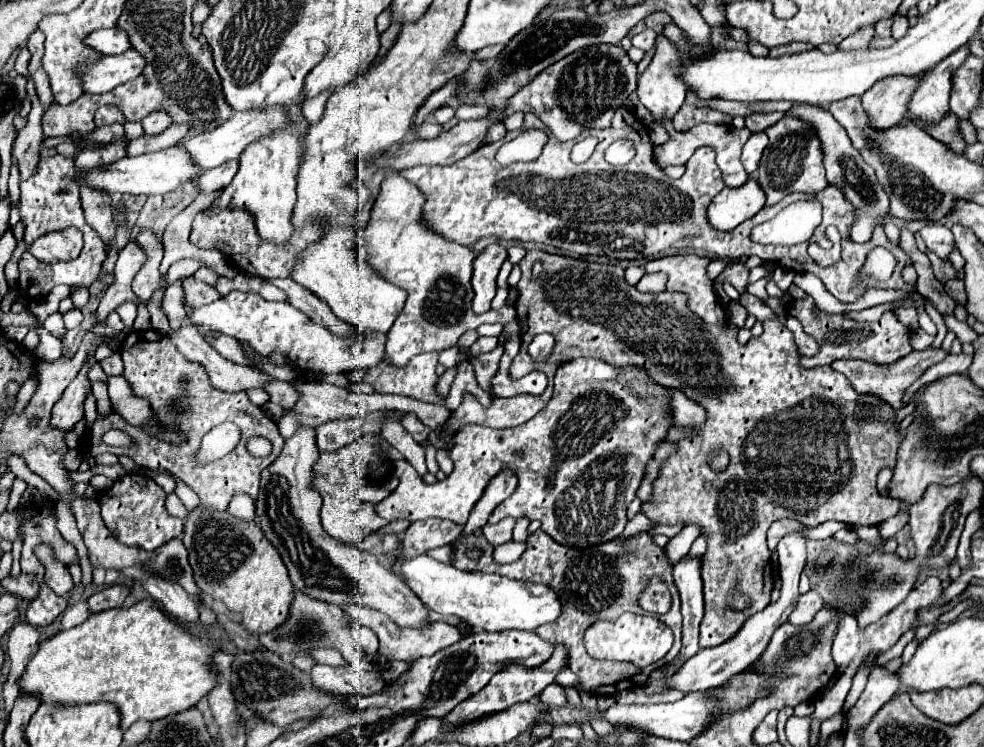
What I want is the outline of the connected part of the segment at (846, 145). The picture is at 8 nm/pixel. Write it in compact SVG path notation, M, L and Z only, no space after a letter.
M795 103L785 115L795 117L805 121L809 127L813 127L813 133L817 135L819 143L821 143L821 151L823 151L823 165L827 171L827 181L831 181L833 185L837 185L839 189L845 191L845 197L849 197L849 201L853 201L853 205L859 211L859 219L853 223L851 227L851 239L857 243L865 243L869 241L871 233L873 233L873 225L883 223L883 219L889 215L889 197L883 191L881 183L875 177L875 171L863 161L861 153L851 145L845 129L835 121L835 117L823 109L821 105L809 105L809 103Z

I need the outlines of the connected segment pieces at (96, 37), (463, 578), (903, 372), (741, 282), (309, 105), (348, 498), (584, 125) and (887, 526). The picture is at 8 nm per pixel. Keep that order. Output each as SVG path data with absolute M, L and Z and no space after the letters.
M119 27L113 29L99 29L93 31L85 43L93 49L97 49L103 55L115 55L115 53L125 53L131 47L131 41L127 37L127 33Z
M429 555L413 557L409 563L403 563L401 571L405 575L405 583L417 593L417 597L421 597L421 601L431 611L437 611L441 615L455 615L477 631L481 631L481 629L483 631L505 631L505 629L527 629L527 631L531 631L543 623L555 621L561 613L561 601L559 601L557 593L553 593L553 589L549 589L545 585L537 585L537 583L529 583L529 581L513 581L513 579L507 579L507 577L501 577L495 573L459 571L457 567L435 561Z
M925 349L925 351L911 351L909 355L897 359L895 363L889 363L889 365L875 365L875 363L869 363L869 361L863 361L863 359L837 359L831 363L831 367L839 373L843 373L849 383L859 391L859 393L875 393L877 397L881 397L883 401L887 401L889 405L893 407L901 407L903 405L903 395L905 391L935 363L943 361L947 357L947 351L943 349Z
M731 261L720 276L726 276L727 281L741 294L747 287L749 269L739 261Z
M327 93L325 97L317 97L317 99L313 99L313 101L307 101L307 103L305 103L303 119L305 119L309 125L321 119L321 113L323 113L323 109L325 109L325 101L327 101L327 99L329 99L329 93Z
M365 435L359 437L357 441L345 445L339 451L333 451L331 455L325 453L319 457L315 465L315 489L323 497L323 507L321 507L321 525L323 529L345 543L361 543L369 533L377 531L379 527L387 525L385 519L381 519L375 511L373 503L357 501L357 485L361 485L361 479L377 479L377 483L385 481L391 475L391 459L381 453L377 447L375 435Z
M591 45L575 51L541 71L535 81L525 85L507 101L507 115L535 113L551 135L559 141L571 141L585 129L605 129L617 107L637 89L637 65L627 57L621 45Z
M897 513L895 517L883 521L883 523L879 525L879 533L881 533L881 537L883 537L883 539L893 537L893 535L895 535L907 521L909 521L909 515L907 515L907 513Z

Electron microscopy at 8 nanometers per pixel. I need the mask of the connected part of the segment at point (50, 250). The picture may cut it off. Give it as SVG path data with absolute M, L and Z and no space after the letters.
M69 227L69 229L47 233L39 237L31 246L28 246L24 240L20 240L17 242L17 247L20 247L20 259L25 251L31 251L33 257L47 261L47 263L67 261L79 255L83 247L83 235L79 229Z

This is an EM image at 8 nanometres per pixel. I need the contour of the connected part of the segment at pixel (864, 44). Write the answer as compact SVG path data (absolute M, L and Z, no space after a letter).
M873 27L859 29L857 33L849 35L845 41L841 41L841 43L839 43L839 49L841 49L841 51L857 51L857 49L869 49L869 43L871 43L873 35L875 35Z

